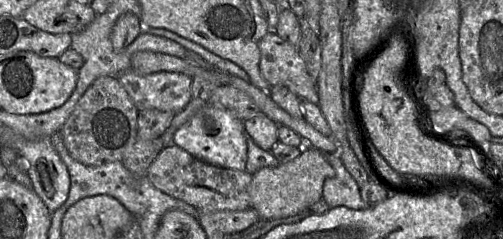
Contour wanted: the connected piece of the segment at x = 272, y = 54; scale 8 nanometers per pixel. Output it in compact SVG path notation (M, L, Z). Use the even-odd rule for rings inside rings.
M274 30L259 41L259 68L263 78L271 85L282 85L311 103L318 104L316 82L309 75L297 47L278 36Z

